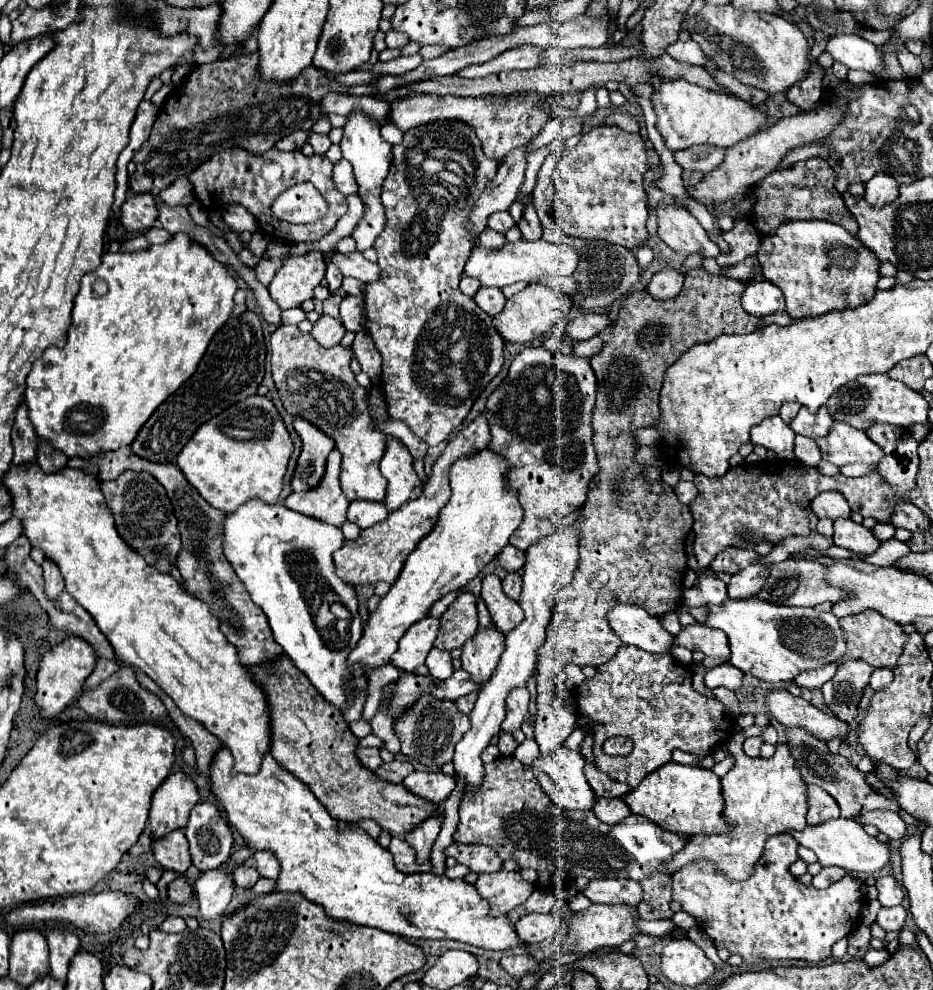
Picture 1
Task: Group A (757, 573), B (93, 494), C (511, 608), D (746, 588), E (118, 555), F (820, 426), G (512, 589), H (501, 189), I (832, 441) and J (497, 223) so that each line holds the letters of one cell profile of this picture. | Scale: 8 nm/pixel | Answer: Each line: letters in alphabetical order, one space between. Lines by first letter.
A D
B E
C
F
G
H
I
J

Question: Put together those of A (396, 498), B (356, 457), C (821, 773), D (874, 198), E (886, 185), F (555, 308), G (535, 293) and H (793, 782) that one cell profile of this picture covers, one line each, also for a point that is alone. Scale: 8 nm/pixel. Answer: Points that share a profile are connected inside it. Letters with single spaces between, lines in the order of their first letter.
A
B
C
D E
F G
H

